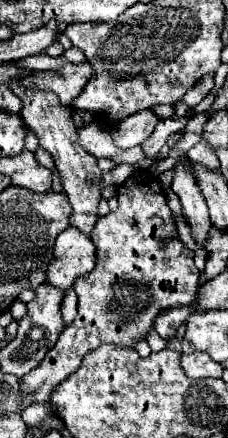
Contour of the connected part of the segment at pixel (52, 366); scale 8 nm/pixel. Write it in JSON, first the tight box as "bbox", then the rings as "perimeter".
{"bbox":[21,170,199,402],"perimeter":[[[137,170],[117,188],[119,208],[101,216],[91,232],[97,246],[97,266],[87,276],[79,276],[73,290],[79,298],[77,318],[65,326],[57,344],[45,360],[25,374],[21,388],[33,392],[37,402],[47,402],[49,392],[73,374],[83,356],[101,344],[135,348],[153,330],[155,318],[177,306],[189,306],[199,290],[199,276],[189,250],[177,232],[175,216],[167,206],[159,178],[149,170]]]}

